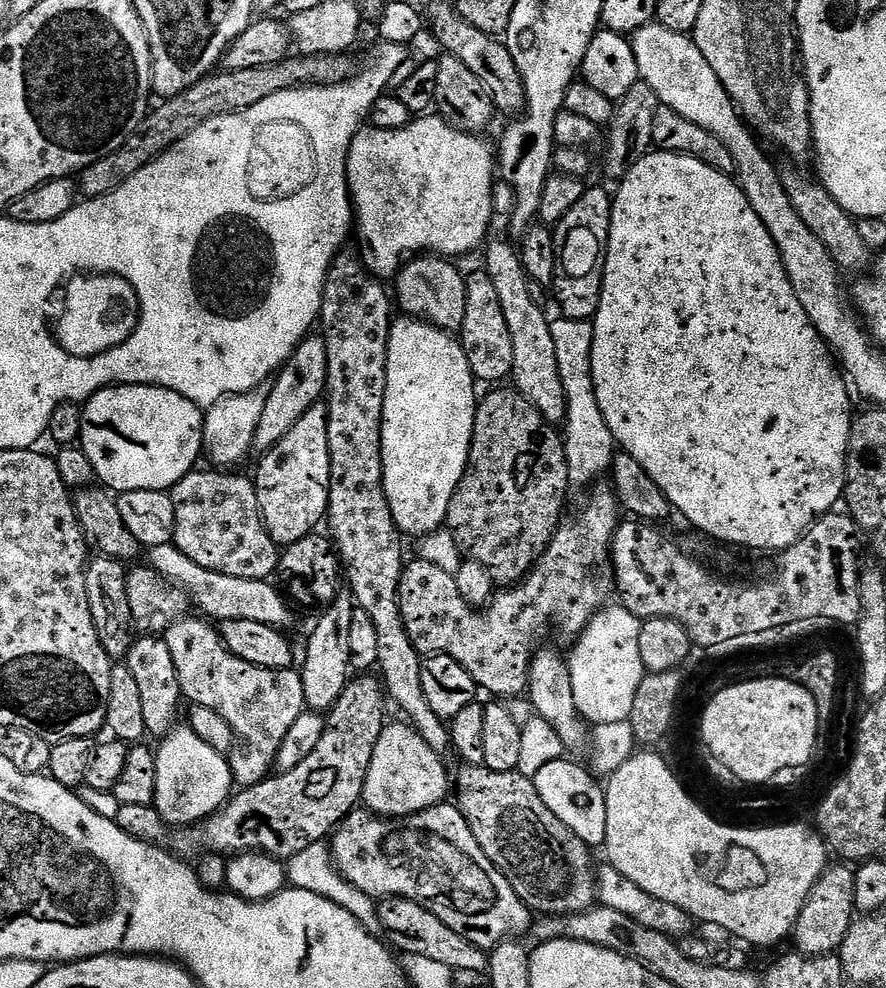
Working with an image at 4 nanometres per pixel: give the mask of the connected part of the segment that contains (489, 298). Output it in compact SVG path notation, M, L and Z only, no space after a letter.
M469 271L464 281L466 314L458 330L458 339L477 381L484 383L485 380L488 386L496 386L511 377L514 342L510 338L510 326L506 326L506 314L502 314L502 301L498 299L498 290L494 290L494 282L490 282L487 271L479 271Z

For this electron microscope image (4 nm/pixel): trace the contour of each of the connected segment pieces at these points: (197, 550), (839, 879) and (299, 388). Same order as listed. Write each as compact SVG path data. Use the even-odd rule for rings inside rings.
M224 470L200 471L189 472L170 489L176 511L176 547L198 566L230 578L272 578L280 560L282 564L282 548L264 525L255 483L249 477L227 476Z
M836 863L825 868L819 882L812 888L808 901L802 906L800 917L796 919L794 929L794 940L796 936L798 946L796 948L806 957L827 956L835 953L844 943L854 919L856 912L856 874L847 863Z
M309 334L296 347L288 363L280 369L274 383L267 389L262 422L256 431L255 447L260 450L273 448L286 434L290 434L298 418L302 418L302 414L306 414L313 406L321 403L327 387L328 343L323 335Z

